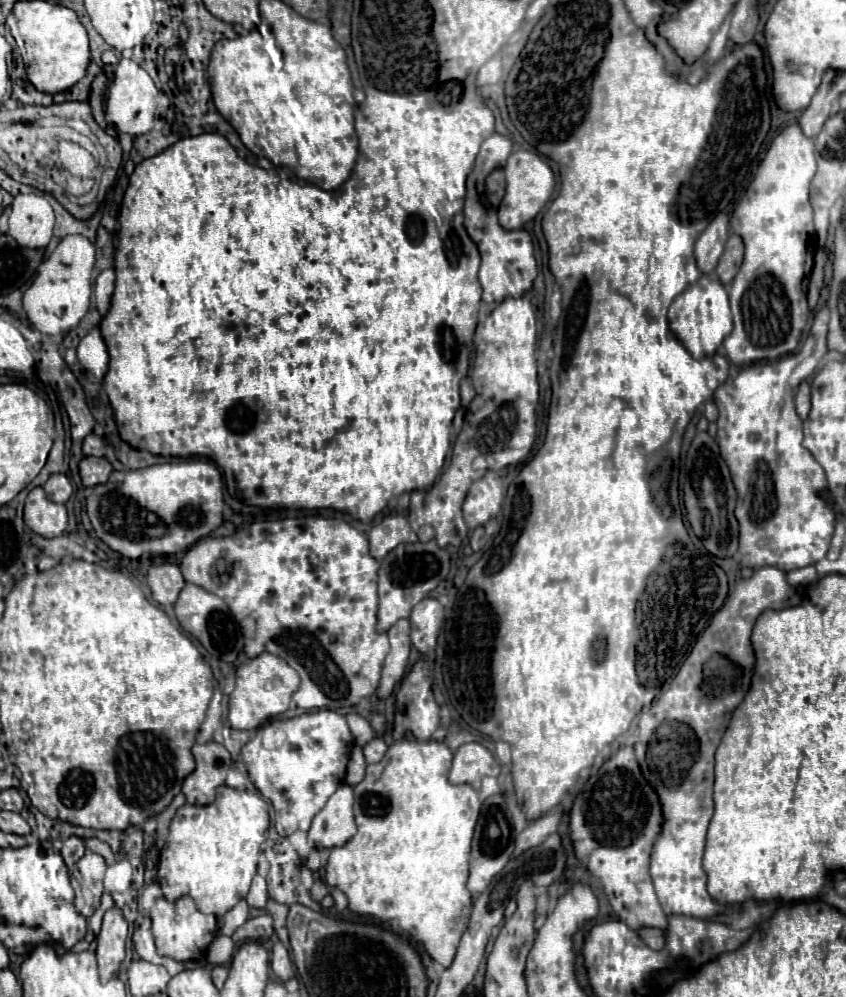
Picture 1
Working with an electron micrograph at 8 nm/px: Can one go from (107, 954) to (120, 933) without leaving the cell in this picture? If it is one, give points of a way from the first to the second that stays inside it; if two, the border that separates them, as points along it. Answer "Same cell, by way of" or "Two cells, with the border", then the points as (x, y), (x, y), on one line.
Same cell, by way of (113, 934)

